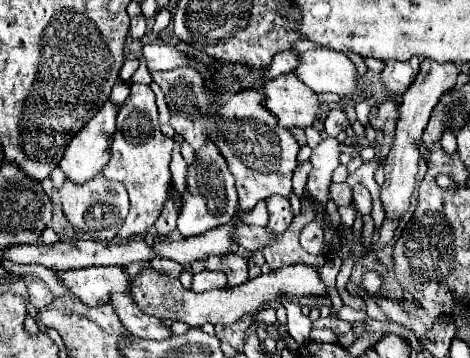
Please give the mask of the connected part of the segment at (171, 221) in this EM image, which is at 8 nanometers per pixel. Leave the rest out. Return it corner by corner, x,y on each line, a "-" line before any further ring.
170,184
170,188
168,188
168,202
166,202
166,206
162,208
162,212
160,212
158,220
156,220
156,226
154,226
158,234
166,234
166,232
170,232
170,230
176,228
178,206
174,204
174,194
176,194
174,184

